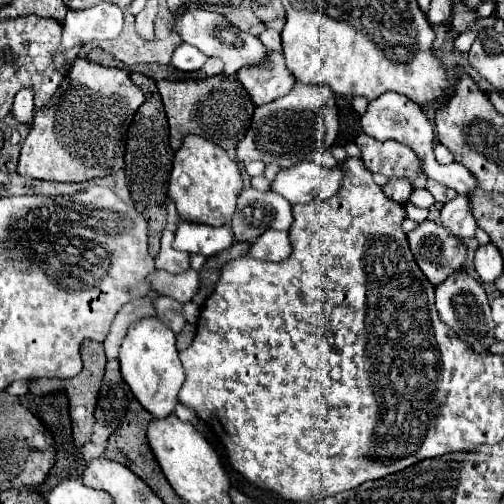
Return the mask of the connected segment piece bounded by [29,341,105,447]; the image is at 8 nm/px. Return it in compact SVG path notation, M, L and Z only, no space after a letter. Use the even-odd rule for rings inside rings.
M83 341L81 343L81 359L83 359L83 369L77 377L73 379L47 379L40 378L30 382L29 392L37 397L43 397L54 394L60 390L65 390L69 397L69 413L71 413L71 423L73 423L73 441L77 447L85 445L93 433L93 411L95 411L95 403L97 403L97 395L99 395L99 387L101 387L101 379L103 379L103 369L105 369L105 353L103 353L103 345L97 341Z

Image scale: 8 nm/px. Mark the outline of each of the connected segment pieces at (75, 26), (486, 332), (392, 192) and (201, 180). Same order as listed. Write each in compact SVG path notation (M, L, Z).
M97 3L89 9L67 11L63 21L61 47L53 55L53 63L59 71L67 71L65 51L95 39L117 39L123 29L123 9L113 3Z
M461 269L455 271L449 279L445 279L445 283L439 283L435 287L435 299L437 299L437 311L441 315L441 321L447 323L477 353L485 355L487 347L493 343L493 319L483 285L477 283L465 269Z
M389 179L389 183L383 187L383 193L393 199L395 203L409 203L409 195L411 195L411 183L405 179Z
M187 135L181 149L175 153L173 171L169 179L169 197L173 199L177 213L183 221L201 225L227 225L235 213L237 197L243 189L243 179L239 167L229 155L215 143L199 137Z

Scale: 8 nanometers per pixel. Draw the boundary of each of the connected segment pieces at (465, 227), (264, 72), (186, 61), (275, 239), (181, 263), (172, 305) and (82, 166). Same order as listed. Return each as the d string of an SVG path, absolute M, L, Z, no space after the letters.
M455 197L453 201L445 203L441 209L441 225L447 225L451 235L455 235L457 239L473 237L477 229L477 221L475 215L471 213L469 199Z
M269 51L269 57L269 67L249 67L241 69L241 75L237 75L255 107L287 95L295 85L295 77L287 71L283 55Z
M181 43L171 59L171 65L181 71L199 71L207 61L207 55L203 55L197 47L191 47L187 43Z
M265 231L257 243L251 245L251 257L263 261L285 261L291 255L291 241L287 231Z
M165 229L161 235L161 251L155 259L157 269L165 269L169 273L183 273L189 269L189 253L173 249L173 231Z
M157 297L155 299L155 309L157 309L157 317L175 333L179 333L183 329L183 325L187 323L185 317L183 317L183 305L177 303L175 299Z
M75 59L53 99L35 111L17 171L47 181L85 181L119 171L123 167L125 131L143 101L145 95L131 83L129 71Z

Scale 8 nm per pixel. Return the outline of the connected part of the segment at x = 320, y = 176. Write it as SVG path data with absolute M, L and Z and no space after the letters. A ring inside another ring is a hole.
M313 161L283 169L271 183L271 191L283 195L291 205L311 203L313 199L329 199L341 187L341 169L325 169Z

